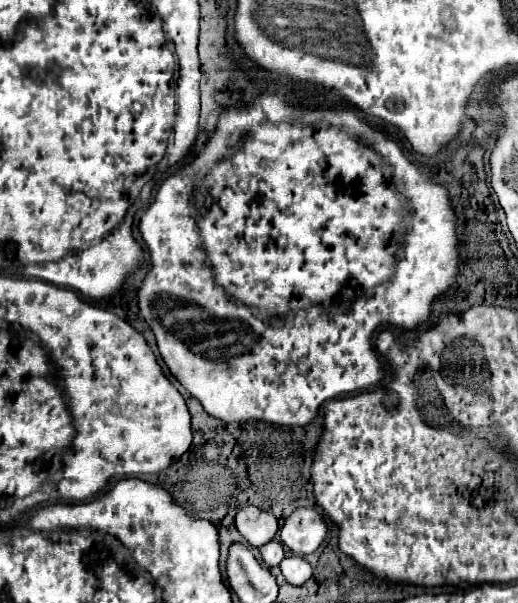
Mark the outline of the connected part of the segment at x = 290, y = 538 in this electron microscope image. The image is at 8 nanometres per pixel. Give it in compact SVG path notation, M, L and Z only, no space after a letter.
M296 508L282 526L282 542L296 554L312 554L326 538L328 526L316 508Z

